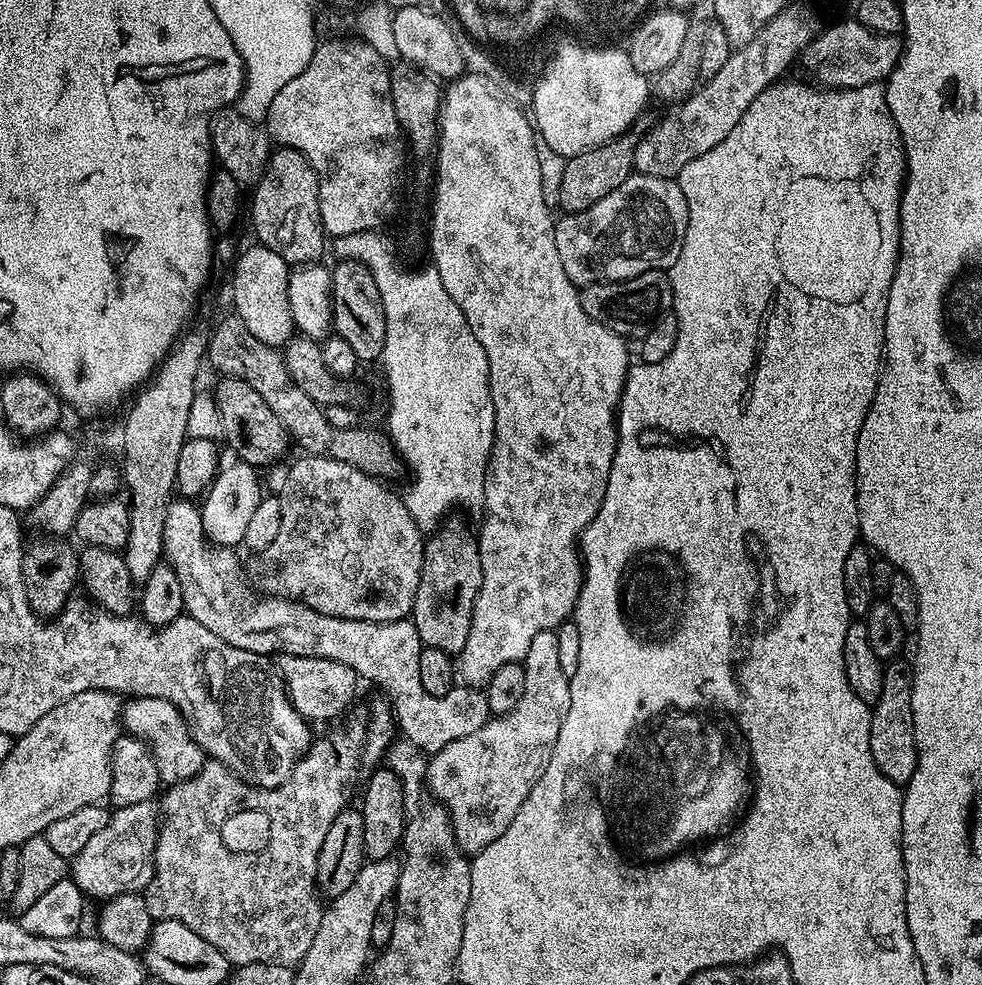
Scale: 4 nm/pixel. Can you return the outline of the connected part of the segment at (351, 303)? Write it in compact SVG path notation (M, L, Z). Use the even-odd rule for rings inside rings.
M340 260L332 273L332 326L335 335L346 338L357 361L379 361L384 355L386 342L386 314L382 310L382 298L374 274L361 260Z

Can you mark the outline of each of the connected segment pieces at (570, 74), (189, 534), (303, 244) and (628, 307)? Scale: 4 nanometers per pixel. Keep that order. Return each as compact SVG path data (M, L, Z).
M557 43L554 48L556 53L549 58L544 73L535 77L533 102L530 105L535 131L539 139L565 158L597 148L599 144L610 142L615 136L625 135L631 129L628 127L639 118L644 103L650 100L649 77L634 70L634 62L630 62L627 51L623 47L604 47L589 46L587 43Z
M176 498L168 505L168 513L164 522L164 554L163 559L178 574L178 582L182 582L182 598L184 612L192 616L210 634L218 634L222 642L230 642L230 646L238 646L238 650L250 650L254 654L271 657L272 652L285 656L305 656L306 658L326 658L334 662L342 662L342 666L350 666L361 681L369 680L381 688L383 695L392 705L399 731L403 739L418 746L425 754L440 752L442 746L450 746L450 742L458 742L458 738L466 738L466 734L474 734L483 724L488 723L487 695L476 686L453 686L441 696L426 694L422 690L422 678L418 678L418 658L422 647L418 638L418 630L411 619L405 618L394 622L362 622L350 618L334 618L322 614L299 600L286 600L282 596L261 598L257 589L244 577L244 568L228 546L213 546L206 539L200 508L191 499Z
M277 147L251 192L255 239L290 266L317 263L326 252L326 233L320 217L320 177L308 159L293 148Z
M663 271L638 274L629 280L609 280L603 284L585 284L580 292L582 310L594 322L614 330L625 338L639 338L659 316L672 306L672 282Z

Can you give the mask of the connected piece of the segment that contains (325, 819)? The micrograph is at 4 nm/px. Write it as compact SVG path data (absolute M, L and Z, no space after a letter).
M363 719L340 728L333 734L332 740L317 739L315 743L305 752L290 778L282 782L278 788L256 788L253 784L247 784L218 761L209 759L202 766L194 778L182 780L178 784L171 785L164 797L158 800L158 831L156 834L156 869L152 880L146 889L148 909L153 921L177 920L182 926L190 926L194 934L206 938L210 946L222 950L229 965L239 966L241 964L286 964L289 966L299 965L301 958L310 950L310 942L314 942L314 933L318 930L318 922L322 922L324 908L320 904L321 897L318 895L316 875L318 874L318 854L322 850L322 842L326 839L326 833L330 831L330 822L338 818L338 814L349 803L348 786L356 776L356 767L362 764L362 745L364 742L364 729L366 727Z

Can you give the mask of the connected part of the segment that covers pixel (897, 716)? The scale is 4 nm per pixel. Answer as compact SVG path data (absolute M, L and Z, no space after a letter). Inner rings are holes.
M904 658L889 660L884 664L882 694L878 702L871 705L870 750L878 770L890 782L901 786L910 782L916 769L916 735L914 734L914 714L912 713L912 691L914 690L914 668Z

